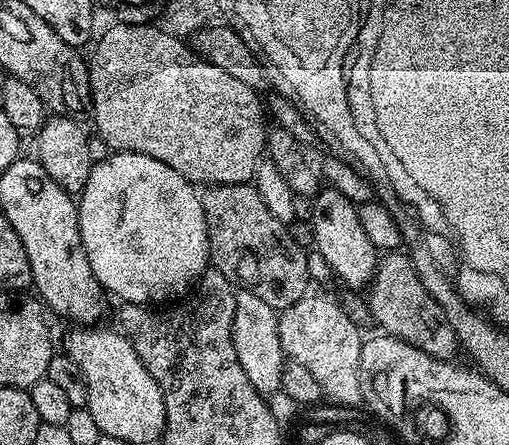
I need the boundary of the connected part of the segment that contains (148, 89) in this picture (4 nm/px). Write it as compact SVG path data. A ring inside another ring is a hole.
M115 23L99 39L95 52L89 55L89 70L91 72L91 109L90 118L95 118L95 131L103 138L105 146L112 152L132 151L137 154L145 154L146 157L156 158L170 169L175 169L181 177L194 185L214 185L216 183L251 183L255 178L261 160L267 150L267 133L269 122L263 116L263 103L260 92L249 89L249 85L237 81L225 69L207 62L200 57L190 46L187 47L178 35L170 35L163 31L162 26L150 27L147 23Z

